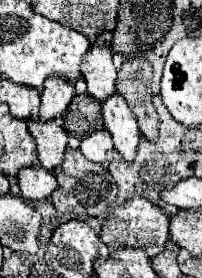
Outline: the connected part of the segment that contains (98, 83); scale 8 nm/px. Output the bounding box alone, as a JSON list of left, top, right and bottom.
[84,45,116,103]

